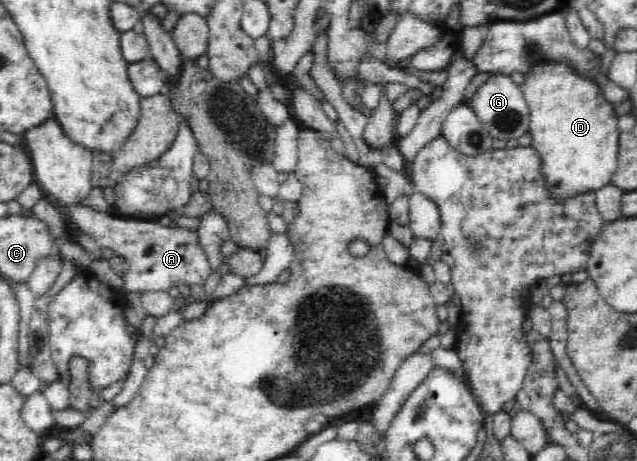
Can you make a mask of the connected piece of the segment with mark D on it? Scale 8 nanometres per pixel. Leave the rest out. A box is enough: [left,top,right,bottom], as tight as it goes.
[520,61,620,197]

